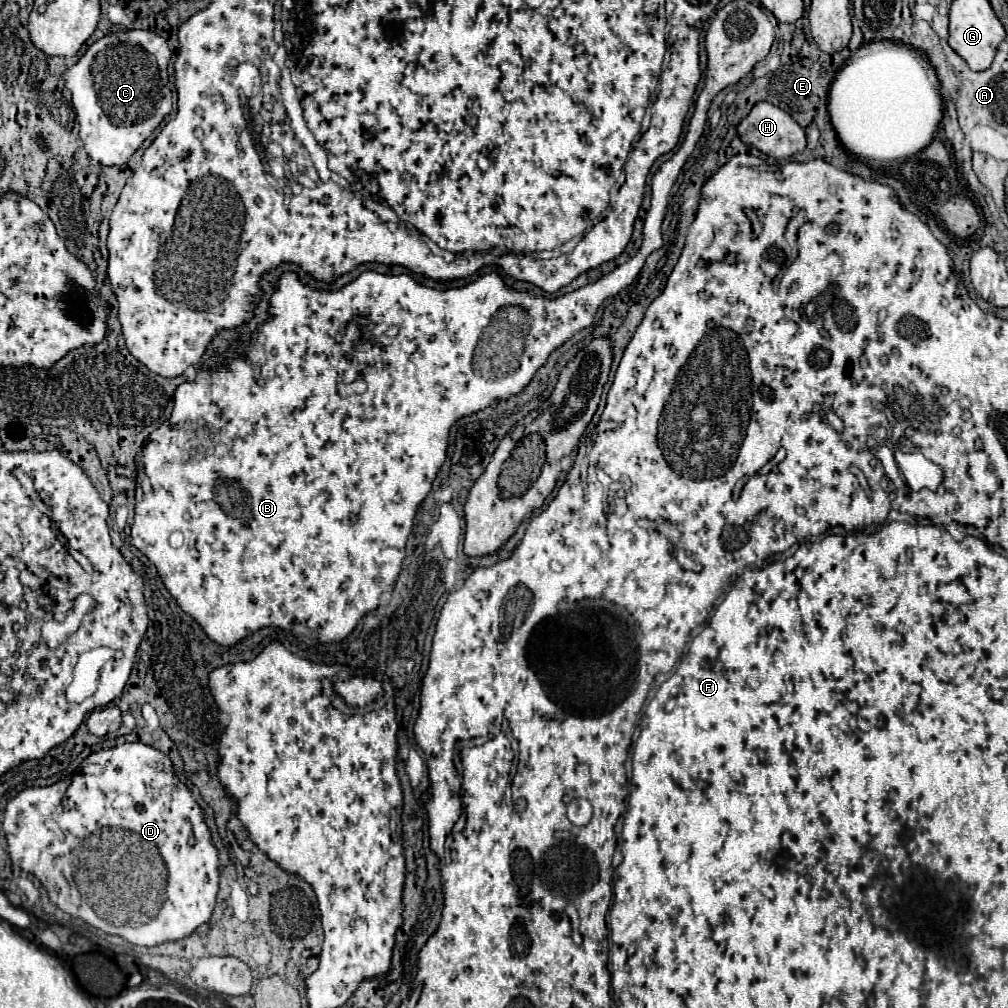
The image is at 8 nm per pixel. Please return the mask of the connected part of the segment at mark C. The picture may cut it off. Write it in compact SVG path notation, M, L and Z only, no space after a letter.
M150 30L112 32L96 40L64 74L80 122L80 140L88 156L102 166L122 166L172 110L168 88L170 48Z

